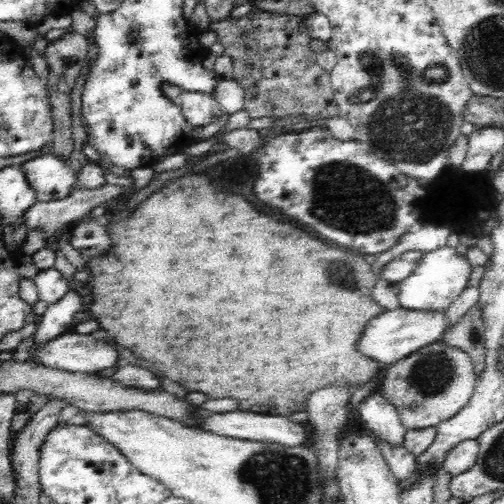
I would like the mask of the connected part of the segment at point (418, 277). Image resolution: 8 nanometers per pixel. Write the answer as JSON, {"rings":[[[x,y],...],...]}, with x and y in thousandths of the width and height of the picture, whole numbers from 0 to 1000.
{"rings":[[[881,488],[861,500],[839,504],[833,524],[810,552],[788,563],[792,607],[810,615],[881,617],[929,567],[938,528],[925,508],[913,506],[905,490]]]}

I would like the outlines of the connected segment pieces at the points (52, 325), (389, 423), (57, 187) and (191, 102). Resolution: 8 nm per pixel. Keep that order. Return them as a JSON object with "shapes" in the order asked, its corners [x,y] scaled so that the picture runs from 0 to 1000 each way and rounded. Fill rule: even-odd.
{"shapes":[[[[137,571],[119,595],[97,603],[83,623],[83,635],[65,663],[67,685],[77,688],[83,681],[93,681],[145,655],[149,645],[143,635],[159,615],[165,615],[163,587],[151,577],[151,571]]],[[[748,774],[738,776],[734,784],[722,788],[708,804],[714,833],[724,841],[724,853],[734,853],[734,861],[744,869],[756,869],[772,877],[778,885],[800,885],[802,861],[810,849],[794,839],[788,813],[776,804]]],[[[105,304],[44,325],[40,337],[48,339],[79,401],[123,397],[139,385],[147,365],[155,365],[157,343],[139,329],[139,321]]],[[[325,165],[323,187],[357,212],[369,240],[381,252],[409,250],[429,242],[442,222],[425,190],[413,185],[361,181],[353,171]]]]}

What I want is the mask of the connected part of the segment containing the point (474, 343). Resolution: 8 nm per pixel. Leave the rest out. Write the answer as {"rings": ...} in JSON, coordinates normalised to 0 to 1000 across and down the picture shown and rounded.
{"rings":[[[948,605],[933,615],[905,641],[887,653],[875,677],[895,688],[911,690],[935,706],[942,724],[942,744],[952,746],[962,722],[962,647]]]}

